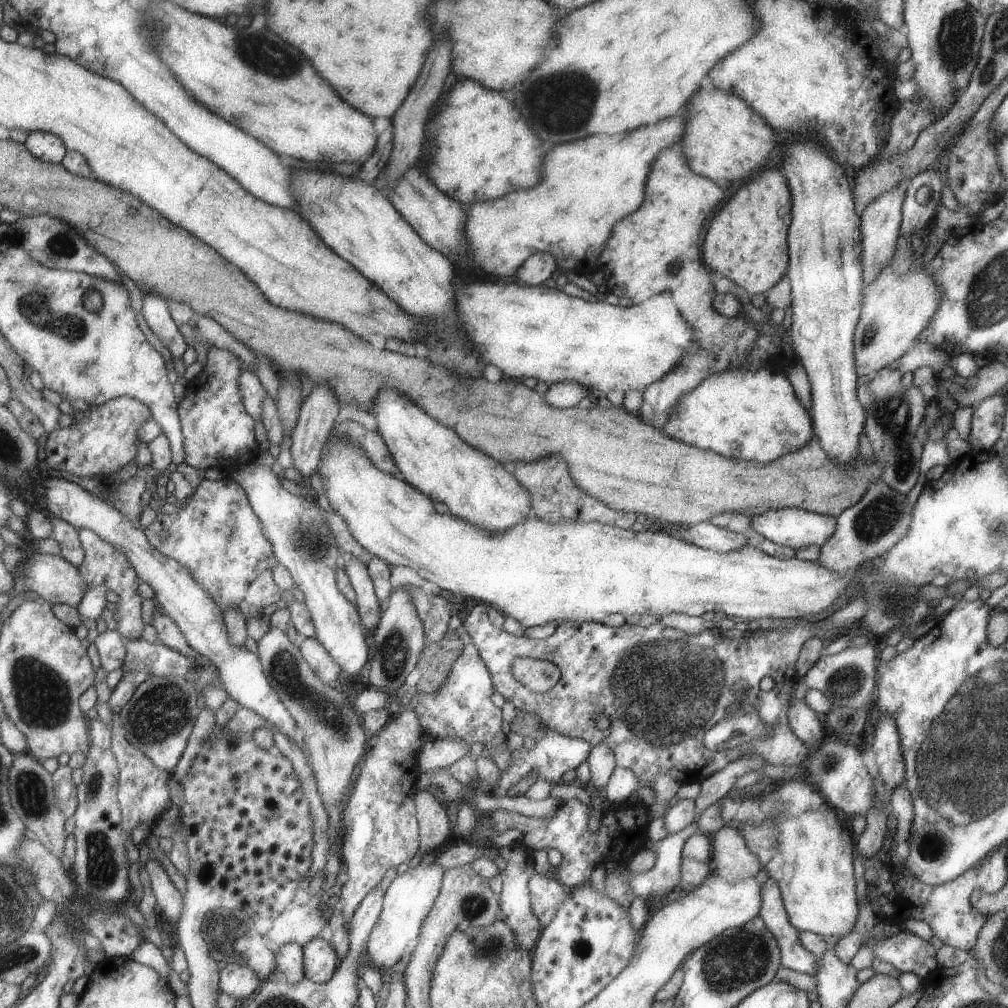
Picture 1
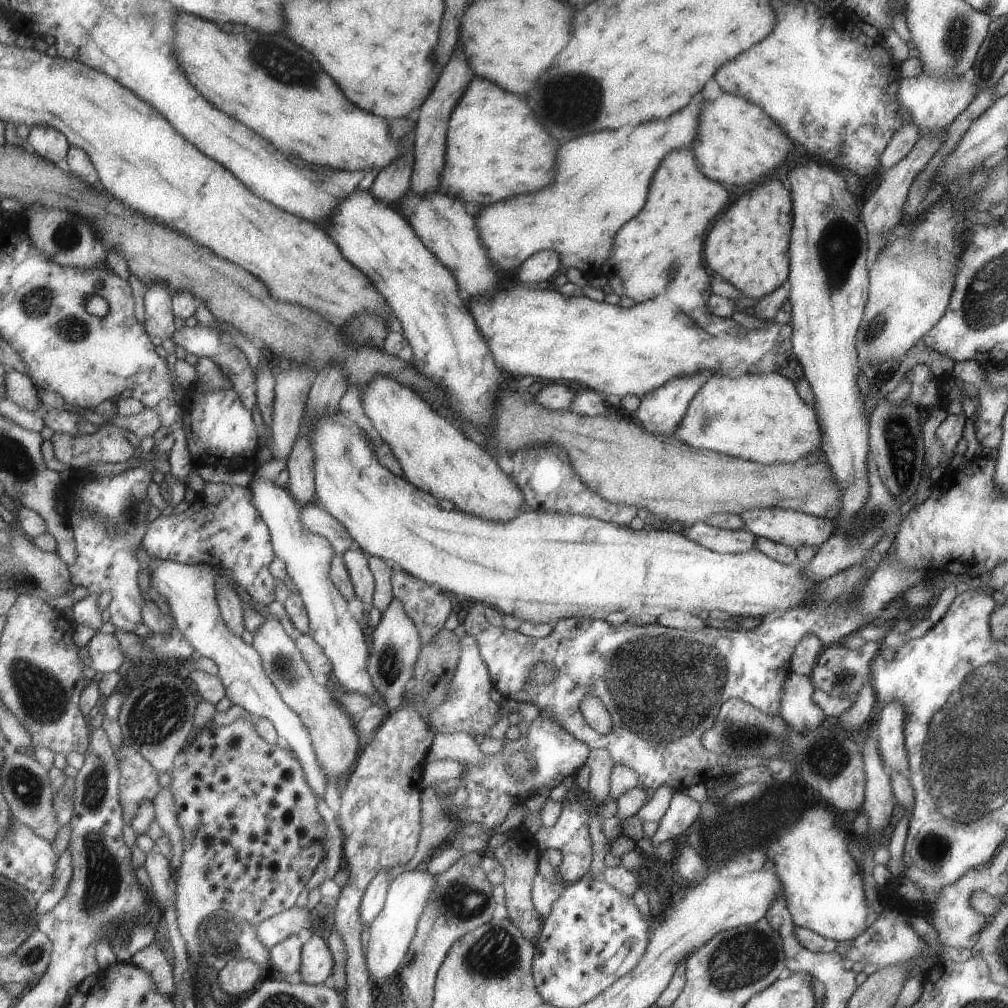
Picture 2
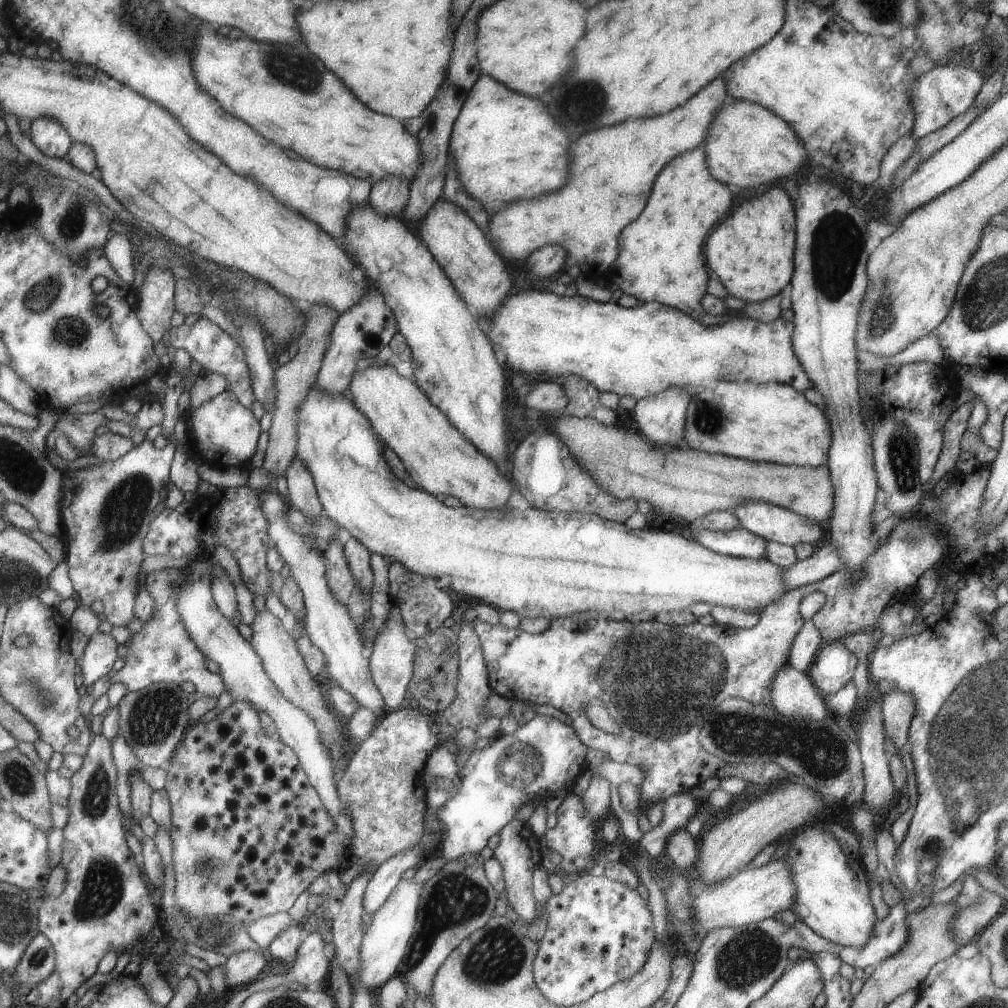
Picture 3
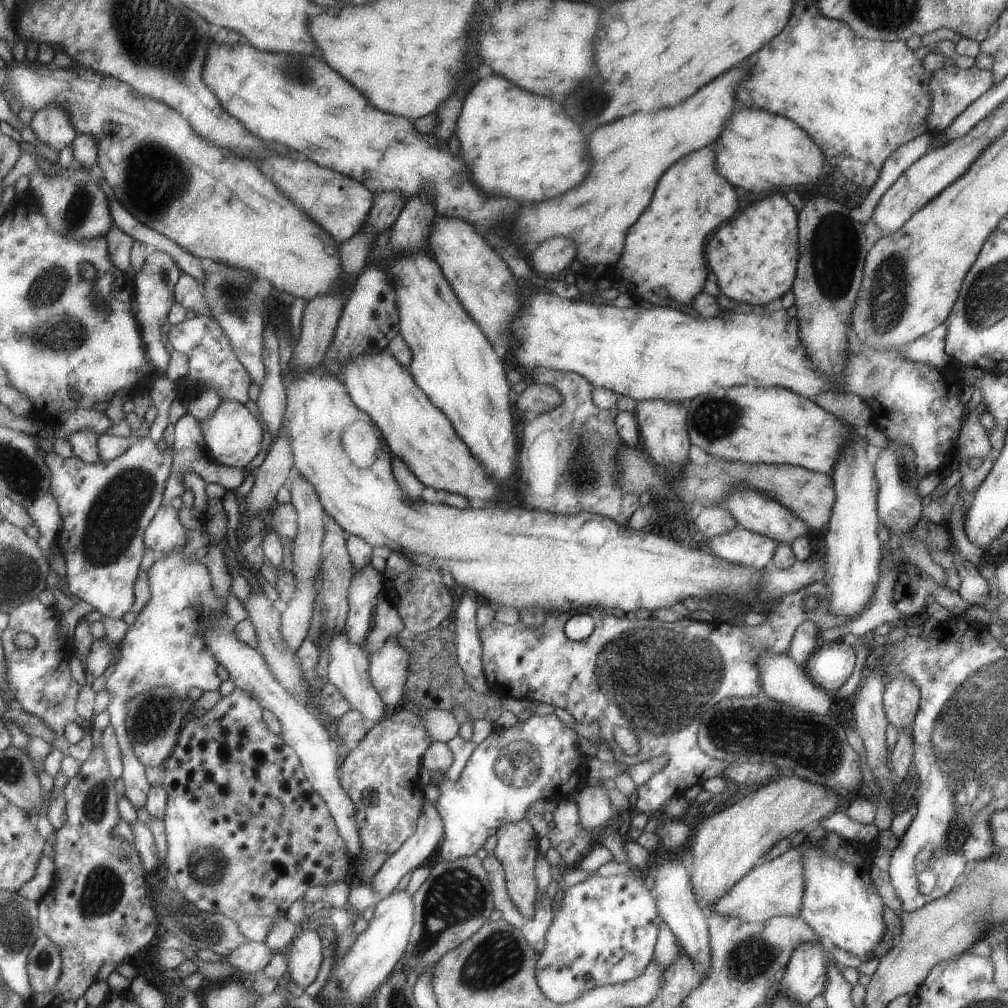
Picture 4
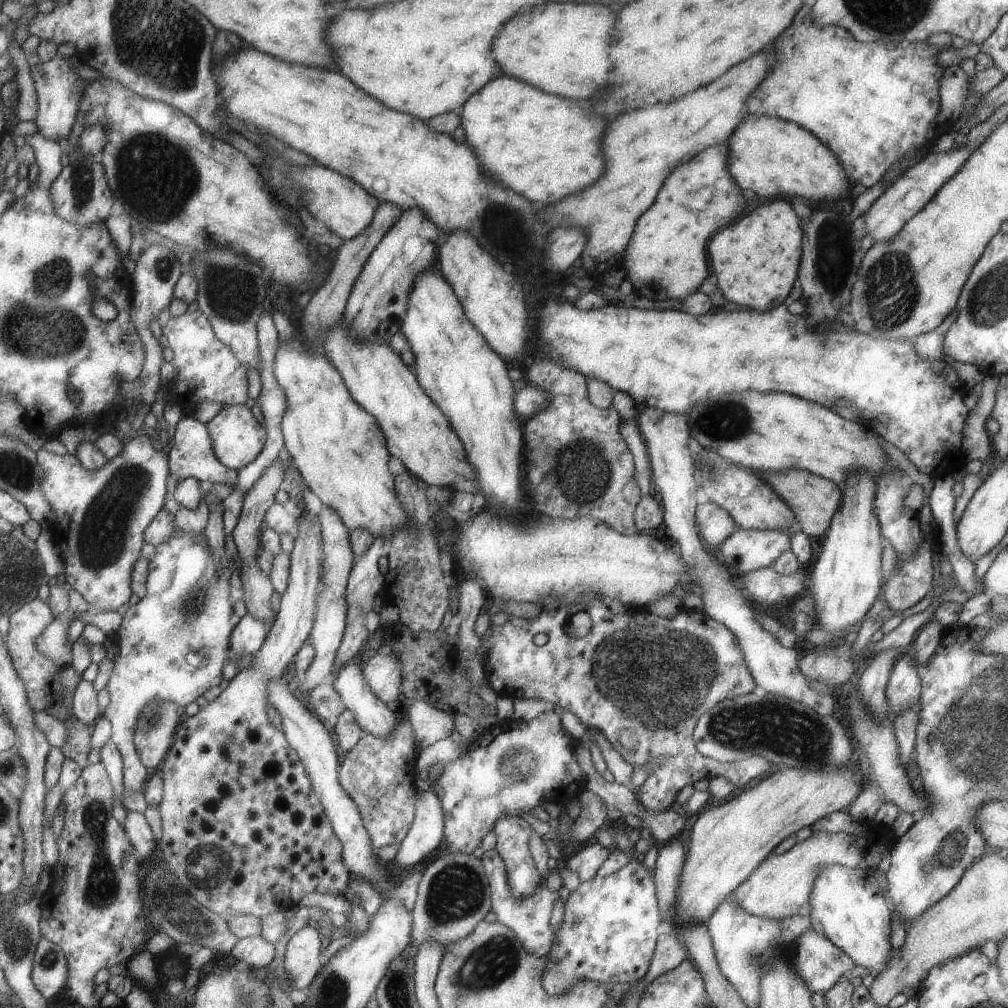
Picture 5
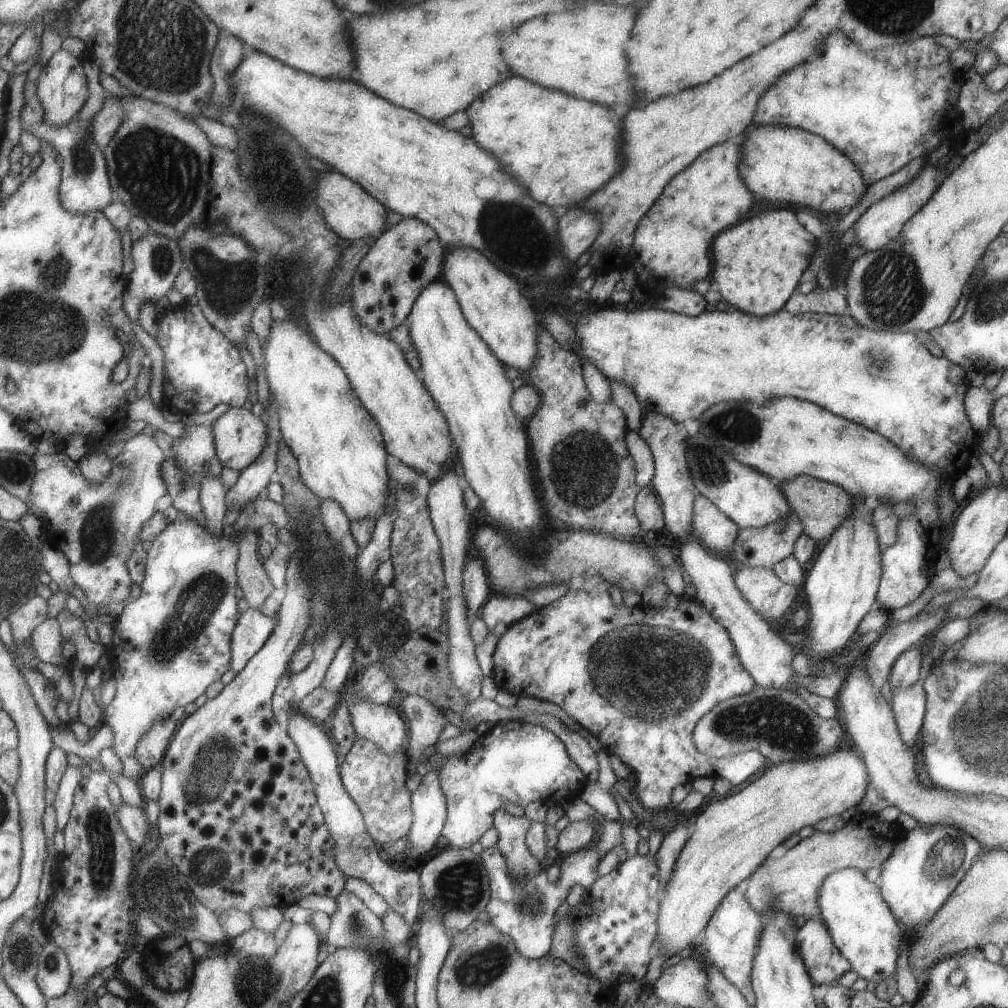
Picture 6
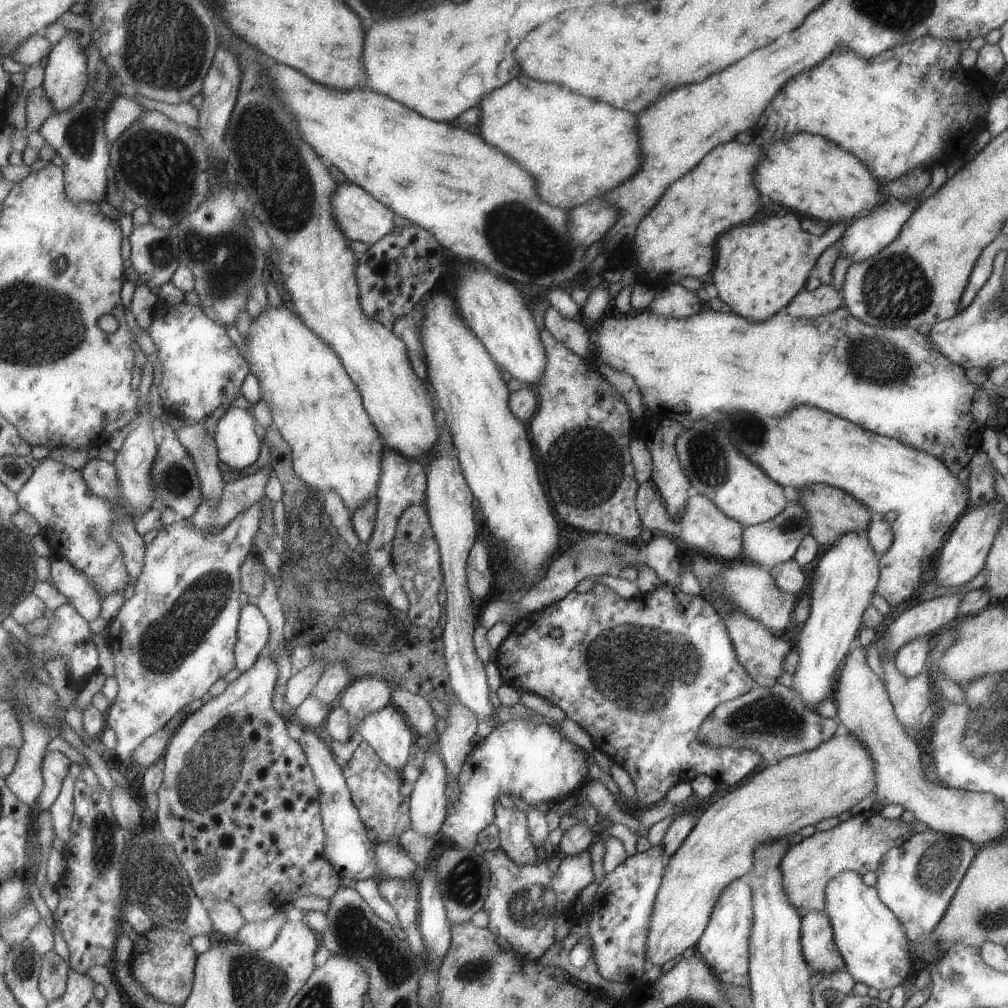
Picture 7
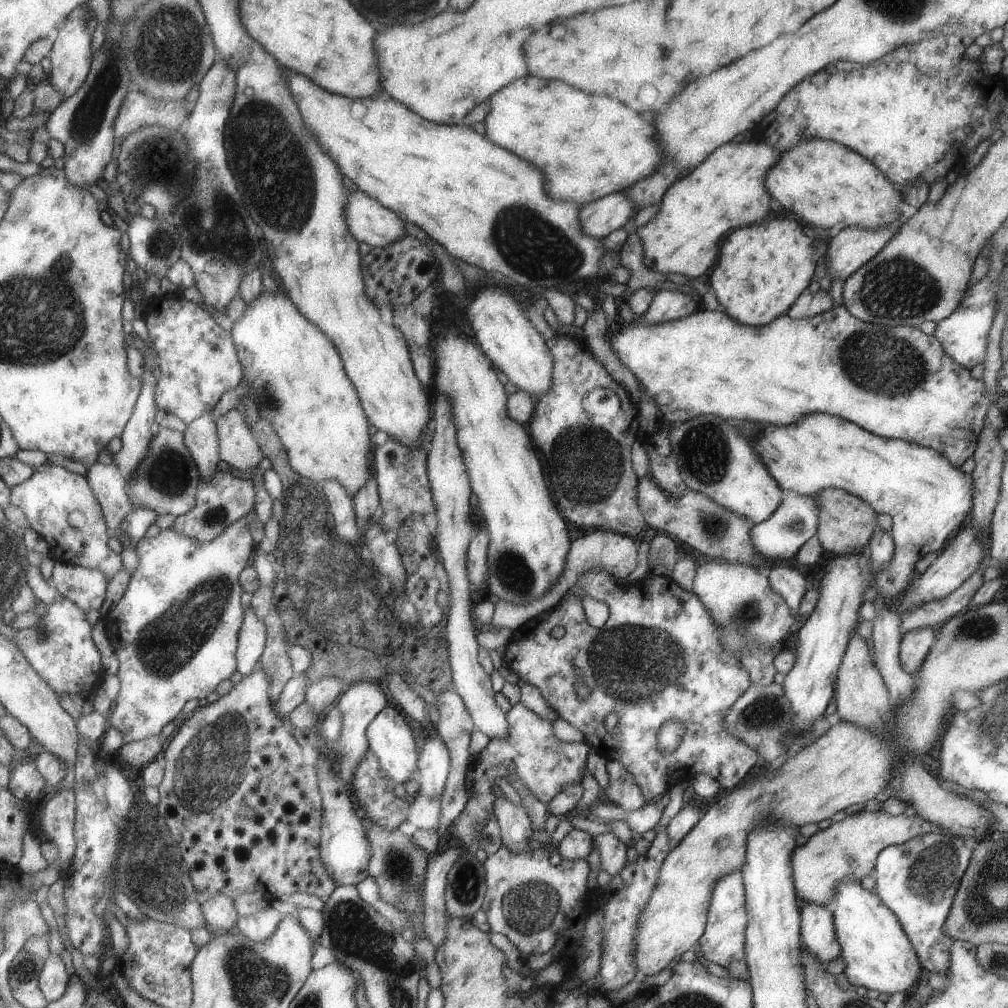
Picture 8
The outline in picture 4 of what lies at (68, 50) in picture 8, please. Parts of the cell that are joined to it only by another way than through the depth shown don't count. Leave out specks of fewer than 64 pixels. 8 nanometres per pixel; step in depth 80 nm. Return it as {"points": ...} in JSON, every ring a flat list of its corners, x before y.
{"points":[[59,101,37,111,30,125,43,144,57,152,65,150,78,135,67,108]]}

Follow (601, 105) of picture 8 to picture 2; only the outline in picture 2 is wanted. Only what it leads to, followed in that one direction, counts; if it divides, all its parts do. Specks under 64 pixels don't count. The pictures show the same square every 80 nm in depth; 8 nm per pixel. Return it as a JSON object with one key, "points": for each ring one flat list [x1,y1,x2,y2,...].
{"points":[[473,76,449,115,439,190,451,198,493,204,507,196,527,194,551,182,555,144,518,95]]}

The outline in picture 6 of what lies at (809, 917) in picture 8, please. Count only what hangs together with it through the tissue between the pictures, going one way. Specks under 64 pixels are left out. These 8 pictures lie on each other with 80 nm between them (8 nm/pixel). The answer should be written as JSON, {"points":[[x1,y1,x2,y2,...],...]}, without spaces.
{"points":[[819,918,806,919,805,922,796,930,796,948,801,957,805,970,815,986,831,986,845,972,851,970,849,961,837,950,832,943,831,937,827,932,825,923]]}

